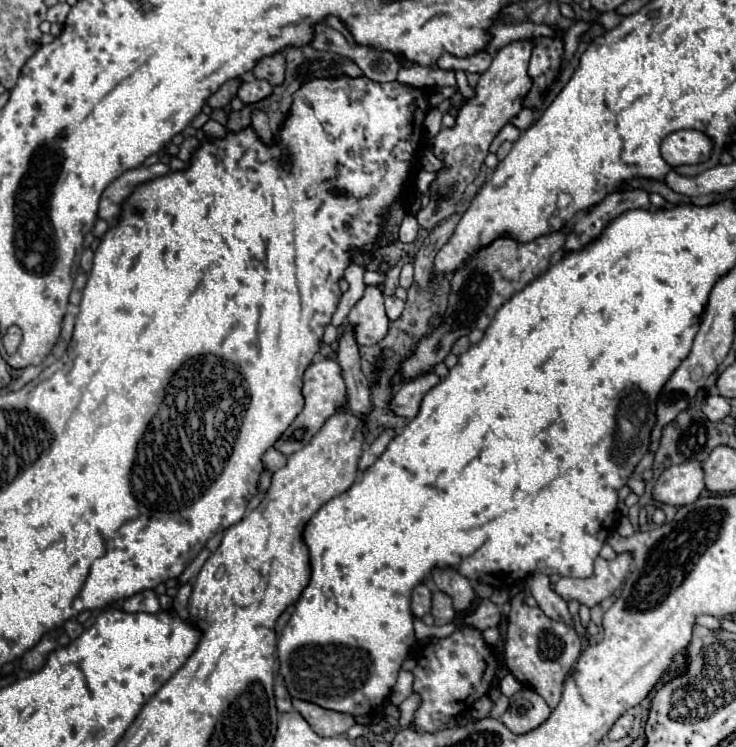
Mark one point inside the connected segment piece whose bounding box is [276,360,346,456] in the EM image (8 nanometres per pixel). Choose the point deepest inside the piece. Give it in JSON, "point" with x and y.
{"point":[324,390]}

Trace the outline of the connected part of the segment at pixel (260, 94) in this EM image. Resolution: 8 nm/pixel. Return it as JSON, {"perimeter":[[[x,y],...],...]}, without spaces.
{"perimeter":[[[258,78],[242,80],[242,84],[238,88],[238,98],[244,104],[252,104],[252,102],[258,102],[258,100],[266,98],[270,92],[272,92],[272,86],[266,80],[258,80]]]}

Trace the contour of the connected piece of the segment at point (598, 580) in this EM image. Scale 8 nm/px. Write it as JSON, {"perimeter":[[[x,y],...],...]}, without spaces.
{"perimeter":[[[618,554],[610,562],[598,556],[594,562],[594,574],[590,578],[560,578],[554,584],[554,590],[566,602],[576,600],[592,608],[620,588],[626,574],[630,572],[630,562],[630,554]]]}

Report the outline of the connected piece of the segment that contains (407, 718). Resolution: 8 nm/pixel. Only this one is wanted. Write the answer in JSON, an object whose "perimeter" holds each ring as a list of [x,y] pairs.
{"perimeter":[[[412,694],[410,698],[406,698],[406,700],[398,706],[398,710],[400,710],[400,728],[408,728],[408,724],[412,722],[414,710],[418,708],[418,704],[420,704],[418,694]]]}

